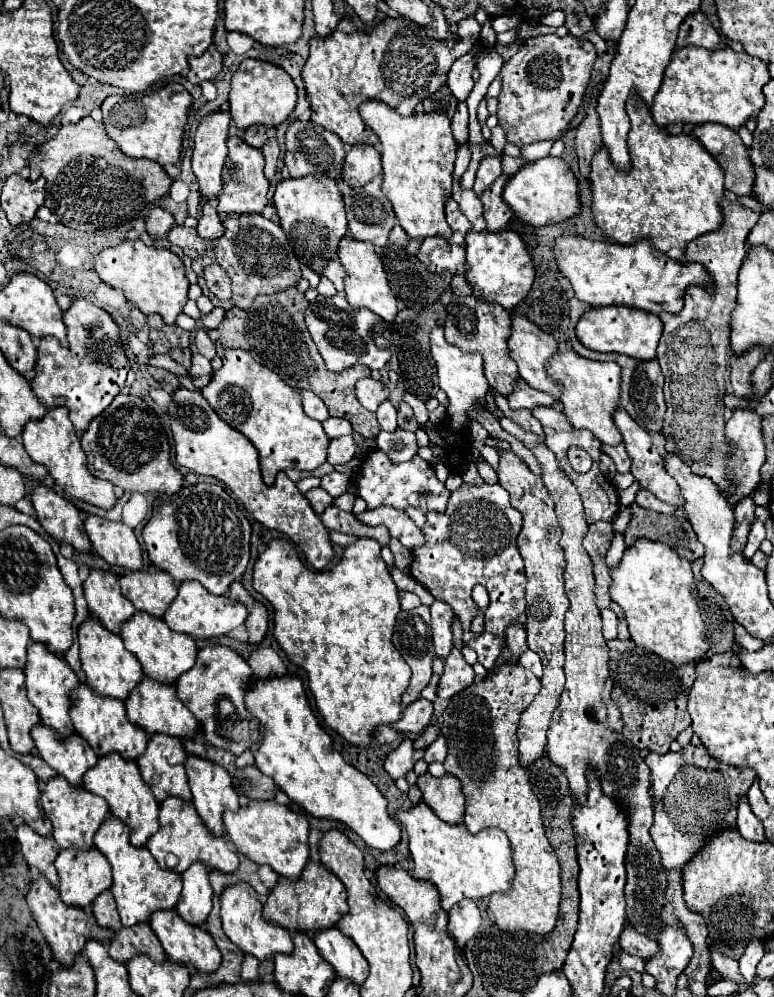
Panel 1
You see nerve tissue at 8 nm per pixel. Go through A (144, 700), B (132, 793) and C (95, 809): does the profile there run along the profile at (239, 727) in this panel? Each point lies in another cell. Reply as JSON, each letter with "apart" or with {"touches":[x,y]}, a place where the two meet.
{"A":{"touches":[186,707]},"B":"apart","C":"apart"}

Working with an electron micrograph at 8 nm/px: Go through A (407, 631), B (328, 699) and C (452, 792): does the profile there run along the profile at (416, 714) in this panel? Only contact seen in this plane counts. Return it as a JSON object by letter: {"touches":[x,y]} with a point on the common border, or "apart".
{"A":{"touches":[411,702]},"B":{"touches":[399,718]},"C":"apart"}

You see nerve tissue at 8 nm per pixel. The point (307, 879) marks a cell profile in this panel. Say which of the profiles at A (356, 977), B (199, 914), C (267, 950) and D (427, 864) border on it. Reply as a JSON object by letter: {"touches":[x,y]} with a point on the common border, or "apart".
{"A":{"touches":[323,930]},"B":"apart","C":{"touches":[271,922]},"D":"apart"}

